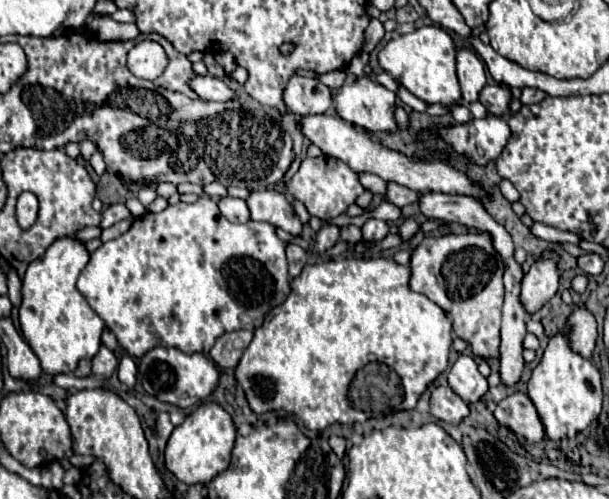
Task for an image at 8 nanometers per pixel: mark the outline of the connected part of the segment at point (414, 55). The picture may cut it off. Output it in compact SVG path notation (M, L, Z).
M438 26L416 28L410 34L392 38L378 54L378 64L396 82L400 82L410 94L428 104L452 104L460 98L460 84L456 78L456 48L446 30Z

